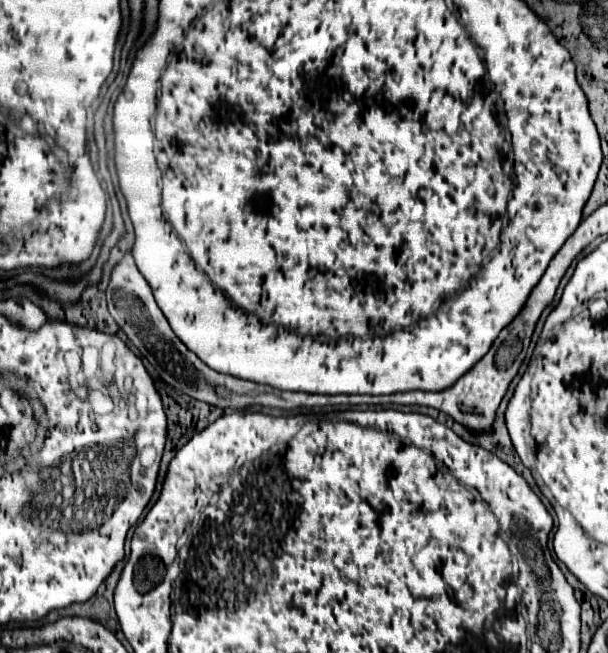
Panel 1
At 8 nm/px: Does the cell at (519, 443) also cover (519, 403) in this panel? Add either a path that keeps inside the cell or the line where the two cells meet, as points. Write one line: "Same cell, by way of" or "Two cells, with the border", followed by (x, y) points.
Same cell, by way of (515, 423)

